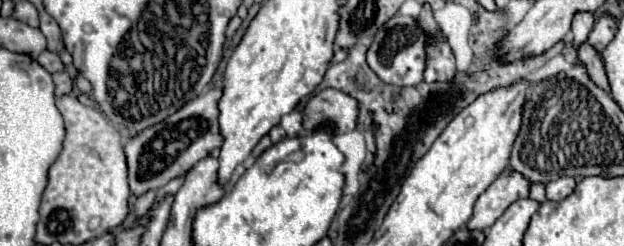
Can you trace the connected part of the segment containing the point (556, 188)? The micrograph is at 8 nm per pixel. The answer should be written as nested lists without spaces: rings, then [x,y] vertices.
[[[564,176],[564,178],[558,178],[558,180],[552,180],[552,182],[548,182],[548,186],[546,186],[546,198],[548,200],[562,200],[562,198],[566,198],[568,194],[572,194],[572,190],[574,190],[574,186],[576,186],[576,180],[572,178],[572,176]]]

